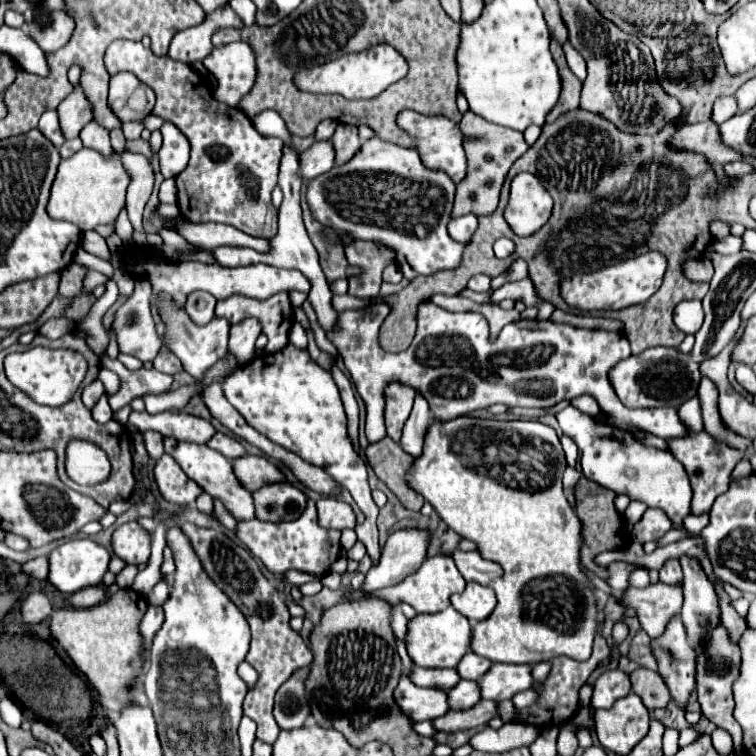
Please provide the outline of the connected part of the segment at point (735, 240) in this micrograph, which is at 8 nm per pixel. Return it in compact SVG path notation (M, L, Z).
M729 235L729 237L721 239L721 241L713 241L711 251L721 253L721 255L733 255L733 253L741 251L741 237L733 237L733 235Z

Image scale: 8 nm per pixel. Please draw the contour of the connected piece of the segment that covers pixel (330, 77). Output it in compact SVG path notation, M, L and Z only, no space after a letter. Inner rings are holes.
M377 45L371 47L363 53L353 53L353 55L341 55L339 59L333 59L329 63L300 69L295 75L295 85L297 89L309 91L309 93L339 93L347 99L371 99L383 93L389 85L405 77L405 57L397 53L391 45Z

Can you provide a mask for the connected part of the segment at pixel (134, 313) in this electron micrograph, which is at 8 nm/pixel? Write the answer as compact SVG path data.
M137 277L133 295L117 311L113 321L119 351L129 353L141 359L143 363L151 363L163 345L161 337L155 333L149 299L151 299L151 285L147 277Z

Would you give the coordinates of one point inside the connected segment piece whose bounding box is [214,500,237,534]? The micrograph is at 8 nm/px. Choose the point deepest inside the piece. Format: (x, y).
(227, 520)

